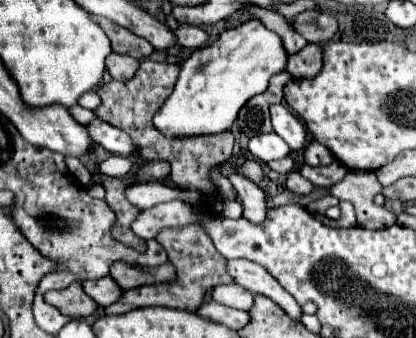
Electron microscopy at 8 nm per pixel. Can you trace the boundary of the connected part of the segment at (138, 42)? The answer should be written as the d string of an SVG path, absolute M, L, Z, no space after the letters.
M91 16L109 36L111 40L111 48L119 54L129 54L133 58L147 58L155 52L155 48L141 36L129 32L127 28L121 28L119 24L103 18L103 16Z

